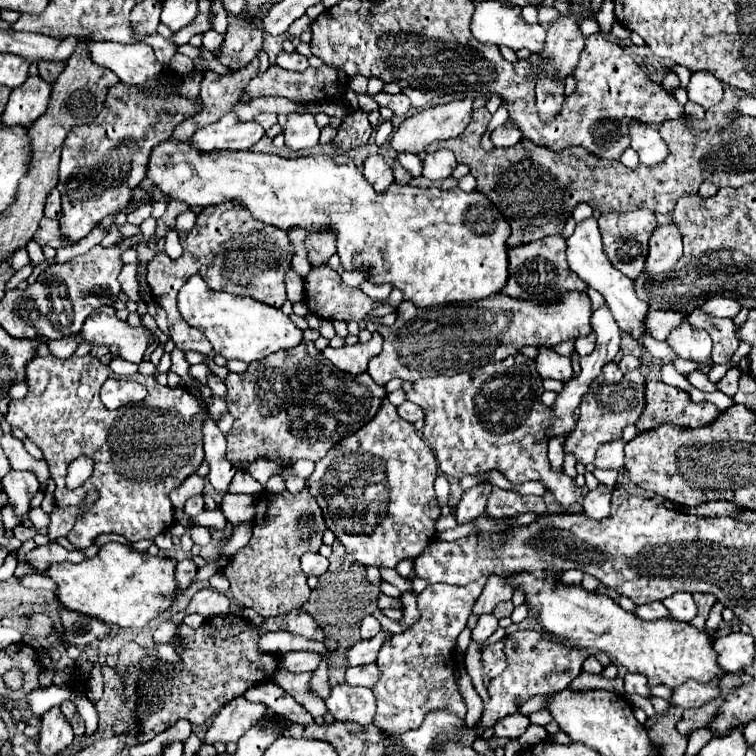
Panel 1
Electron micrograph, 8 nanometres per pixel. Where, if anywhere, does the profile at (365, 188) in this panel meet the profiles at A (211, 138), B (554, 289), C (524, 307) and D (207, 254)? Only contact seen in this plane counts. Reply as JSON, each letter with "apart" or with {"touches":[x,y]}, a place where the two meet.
{"A":{"touches":[215,150]},"B":{"touches":[507,269]},"C":{"touches":[449,303]},"D":{"touches":[250,213]}}

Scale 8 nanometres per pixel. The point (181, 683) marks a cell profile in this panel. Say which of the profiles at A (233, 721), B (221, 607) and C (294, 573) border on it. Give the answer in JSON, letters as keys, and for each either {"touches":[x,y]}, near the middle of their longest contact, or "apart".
{"A":{"touches":[227,702]},"B":{"touches":[217,615]},"C":{"touches":[284,612]}}

